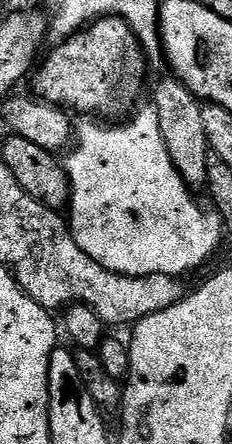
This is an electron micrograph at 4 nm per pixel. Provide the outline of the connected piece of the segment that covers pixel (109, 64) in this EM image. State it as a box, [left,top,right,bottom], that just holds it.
[33,19,145,117]

